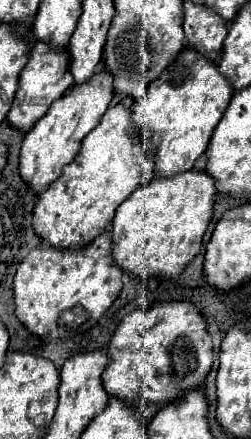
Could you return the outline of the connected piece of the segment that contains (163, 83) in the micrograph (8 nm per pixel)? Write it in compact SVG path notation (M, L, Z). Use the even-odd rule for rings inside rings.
M189 48L179 54L179 60L151 84L147 98L131 106L133 124L141 128L145 150L157 154L155 176L175 176L193 168L195 160L205 152L231 96L233 90L229 80L219 74L211 60Z

